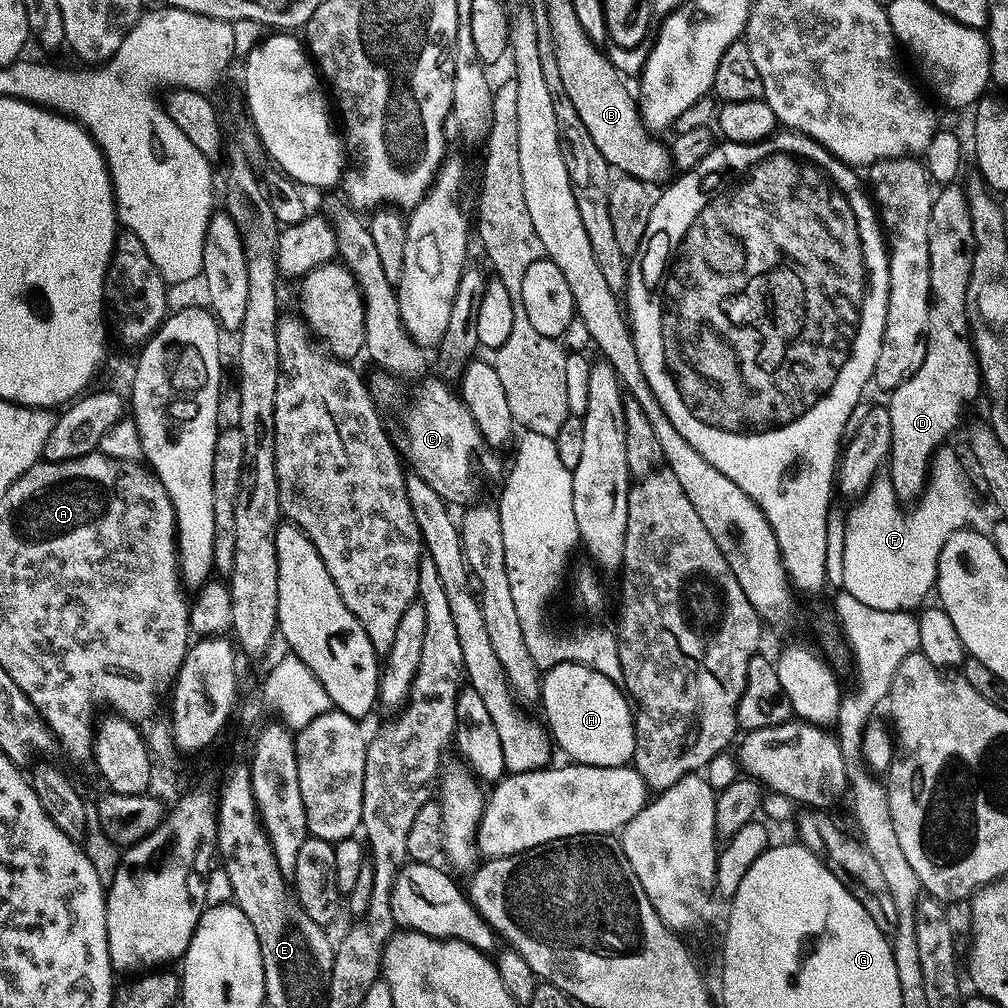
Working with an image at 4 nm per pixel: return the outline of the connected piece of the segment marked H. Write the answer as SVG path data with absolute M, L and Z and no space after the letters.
M556 664L543 673L540 685L540 699L543 719L554 741L555 747L565 752L569 761L590 766L622 766L631 761L636 745L636 725L634 708L621 685L610 682L598 670L587 668L585 664Z

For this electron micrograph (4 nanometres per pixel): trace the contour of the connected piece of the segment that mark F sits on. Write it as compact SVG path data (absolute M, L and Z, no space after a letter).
M948 446L941 447L940 451L936 453L932 461L932 467L928 474L928 482L924 485L924 493L921 494L919 500L915 501L915 503L909 507L912 509L910 509L905 516L900 513L900 508L902 508L901 501L896 499L896 491L894 490L891 480L888 478L874 479L872 484L865 489L863 495L859 497L858 502L860 502L860 505L858 505L849 516L846 516L845 554L843 555L843 577L845 580L842 583L842 588L849 591L850 594L854 594L855 598L858 598L859 602L862 602L863 605L872 606L877 610L911 612L919 609L921 605L927 601L924 599L926 599L928 595L930 597L933 595L936 587L936 575L938 574L938 562L940 561L940 555L942 554L942 546L946 546L946 542L957 530L967 529L969 525L971 525L968 523L971 522L972 515L976 512L976 500L972 497L972 484L968 481L968 476L964 473L964 468L960 465L959 458L948 449Z

